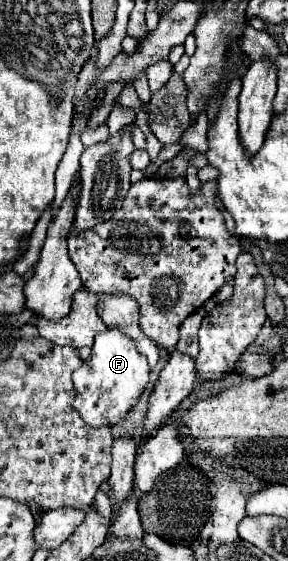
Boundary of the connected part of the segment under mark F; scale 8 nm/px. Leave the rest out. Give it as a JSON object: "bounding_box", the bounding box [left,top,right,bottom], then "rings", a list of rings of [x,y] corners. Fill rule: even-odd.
{"bounding_box":[73,327,149,425],"rings":[[[107,327],[107,331],[95,337],[93,353],[87,361],[83,361],[81,369],[73,373],[73,383],[77,397],[73,401],[73,409],[81,413],[87,425],[115,425],[121,421],[133,403],[143,393],[149,381],[149,365],[143,353],[139,353],[135,339],[131,339],[119,327]]]}

